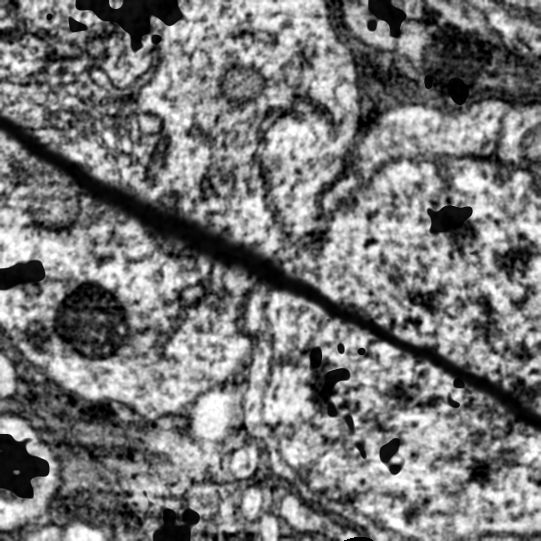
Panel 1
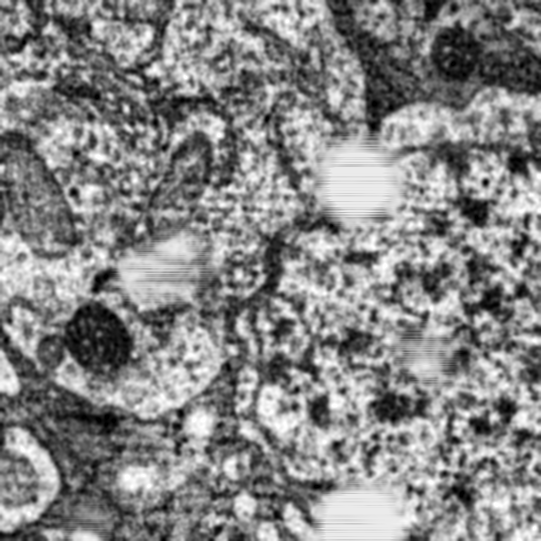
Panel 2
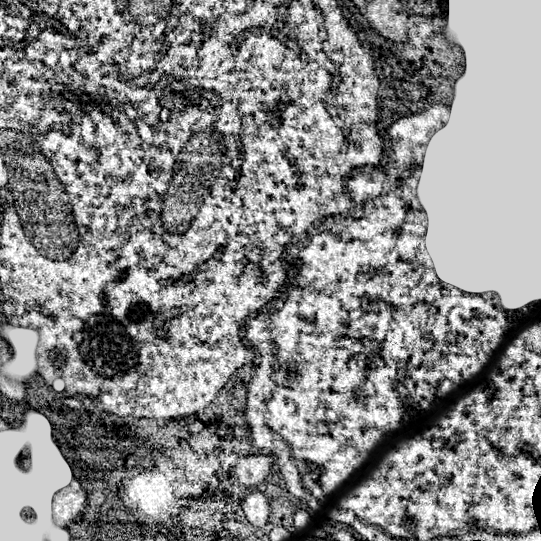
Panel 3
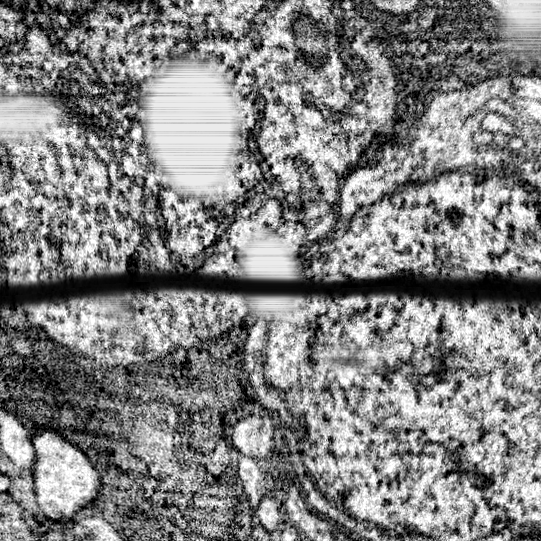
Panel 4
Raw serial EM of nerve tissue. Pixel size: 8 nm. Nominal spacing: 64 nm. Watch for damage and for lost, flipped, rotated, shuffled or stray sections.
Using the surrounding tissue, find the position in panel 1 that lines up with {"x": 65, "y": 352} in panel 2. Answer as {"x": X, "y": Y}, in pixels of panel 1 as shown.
{"x": 53, "y": 336}

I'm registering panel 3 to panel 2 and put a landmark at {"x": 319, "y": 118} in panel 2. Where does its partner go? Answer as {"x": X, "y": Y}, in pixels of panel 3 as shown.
{"x": 326, "y": 124}

